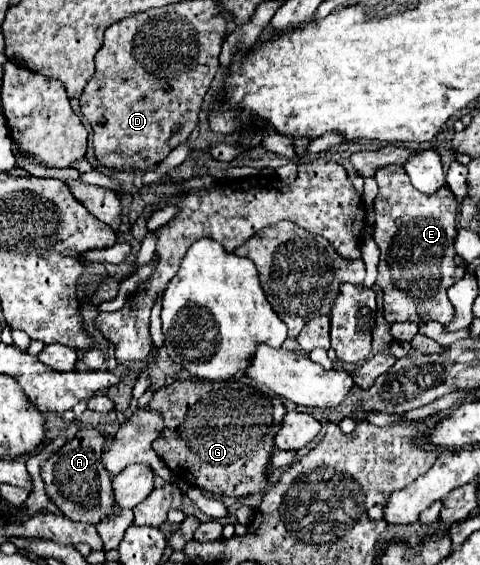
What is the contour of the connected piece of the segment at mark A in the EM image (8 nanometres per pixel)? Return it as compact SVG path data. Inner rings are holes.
M94 428L78 430L76 438L56 450L40 468L48 498L58 508L58 512L62 512L70 520L98 524L106 514L112 512L112 478L102 464L104 442L106 438Z

